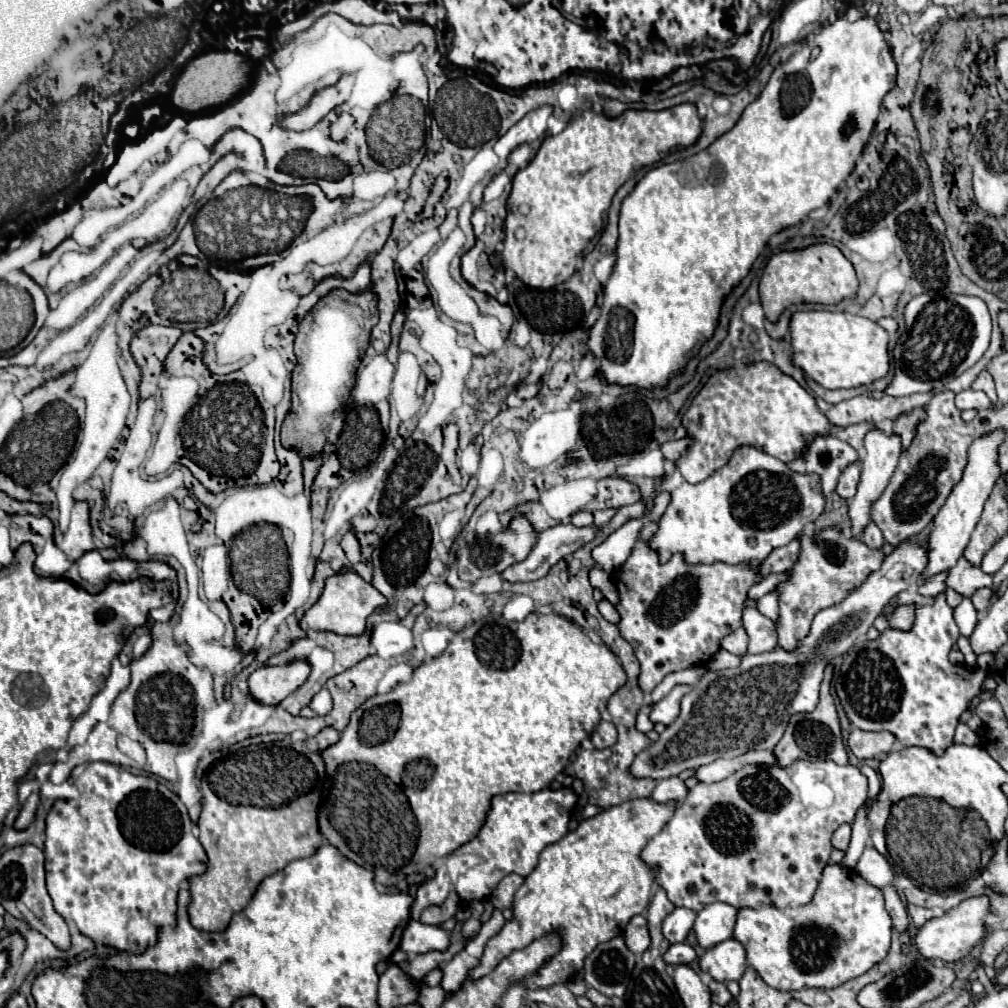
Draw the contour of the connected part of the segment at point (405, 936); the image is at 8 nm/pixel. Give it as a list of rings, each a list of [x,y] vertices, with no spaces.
[[[412,919],[408,927],[402,933],[402,943],[400,949],[406,951],[408,955],[420,955],[428,951],[446,951],[450,945],[450,931],[442,927],[426,927],[424,923],[418,923]]]

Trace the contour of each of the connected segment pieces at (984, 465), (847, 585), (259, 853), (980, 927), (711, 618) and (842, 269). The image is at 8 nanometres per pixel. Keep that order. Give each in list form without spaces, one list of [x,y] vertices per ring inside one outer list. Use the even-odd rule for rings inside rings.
[[[992,431],[990,435],[984,435],[982,439],[976,439],[972,443],[972,447],[968,451],[968,465],[964,469],[962,481],[958,483],[958,487],[954,487],[954,491],[950,493],[944,507],[940,509],[940,513],[934,519],[934,527],[932,527],[928,543],[926,543],[928,563],[926,563],[926,569],[922,573],[922,579],[932,577],[932,575],[942,573],[942,571],[948,571],[962,557],[962,553],[970,541],[970,535],[972,535],[972,531],[982,515],[982,507],[984,507],[984,503],[986,503],[986,499],[988,499],[988,495],[990,495],[998,475],[1000,475],[996,459],[998,459],[998,447],[1000,447],[1004,437],[1006,435],[1002,431]]]
[[[828,527],[820,533],[802,533],[802,551],[798,563],[790,569],[790,581],[780,583],[780,617],[778,617],[778,647],[784,651],[796,651],[802,645],[802,639],[810,631],[814,615],[826,607],[838,605],[848,593],[860,587],[866,577],[880,569],[884,561],[882,551],[866,547],[860,539],[846,539],[840,529]]]
[[[332,727],[320,731],[316,737],[304,743],[276,741],[268,745],[252,745],[238,749],[214,761],[202,777],[202,815],[198,819],[200,843],[208,855],[208,869],[200,877],[190,879],[192,903],[188,907],[190,921],[202,931],[224,931],[234,913],[242,911],[256,893],[262,879],[282,871],[290,861],[310,857],[322,845],[322,833],[318,829],[318,805],[322,797],[322,783],[326,779],[326,767],[322,753],[334,745],[340,733]]]
[[[980,895],[980,897],[970,897],[970,899],[962,901],[958,907],[944,913],[944,917],[930,919],[916,935],[916,945],[918,945],[920,953],[926,959],[942,959],[946,963],[962,959],[964,955],[968,955],[972,951],[972,947],[976,943],[980,943],[986,937],[984,917],[988,913],[990,913],[990,899],[988,899],[988,895]]]
[[[638,543],[618,571],[620,605],[616,609],[622,617],[618,629],[634,647],[642,667],[638,677],[642,691],[650,693],[668,673],[696,665],[706,667],[720,651],[720,641],[742,627],[748,589],[762,579],[760,565],[752,567],[748,563],[690,565],[680,553],[672,555],[668,563],[660,563],[650,545]]]
[[[820,243],[804,251],[776,253],[764,267],[760,279],[760,303],[766,313],[766,319],[776,323],[782,311],[798,303],[820,303],[836,305],[848,297],[854,297],[858,291],[858,279],[852,263],[842,255],[834,245]]]

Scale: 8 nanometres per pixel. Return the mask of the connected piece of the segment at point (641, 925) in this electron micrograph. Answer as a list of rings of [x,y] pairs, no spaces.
[[[636,915],[634,919],[630,919],[630,923],[626,925],[626,931],[624,931],[624,939],[626,939],[626,945],[630,947],[630,951],[634,951],[636,955],[642,955],[650,947],[648,921],[644,915]]]

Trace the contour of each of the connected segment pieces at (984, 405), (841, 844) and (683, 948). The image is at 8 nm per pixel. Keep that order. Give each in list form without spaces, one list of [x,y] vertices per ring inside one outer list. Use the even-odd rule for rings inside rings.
[[[966,389],[962,393],[956,395],[956,407],[960,411],[964,409],[976,409],[976,411],[982,411],[982,409],[988,409],[990,407],[990,399],[986,393],[982,391],[974,391],[974,389]]]
[[[842,825],[842,827],[838,827],[838,829],[834,831],[834,835],[832,835],[832,845],[834,845],[836,849],[846,851],[846,849],[848,849],[848,843],[850,843],[850,825]]]
[[[676,943],[670,945],[670,949],[664,955],[664,961],[670,965],[682,965],[682,963],[692,963],[696,959],[696,953],[690,945],[686,943]]]

